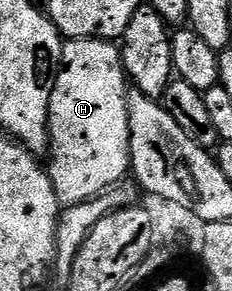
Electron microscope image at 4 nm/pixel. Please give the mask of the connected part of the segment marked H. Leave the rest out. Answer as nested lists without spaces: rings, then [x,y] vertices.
[[[71,39],[63,42],[62,65],[50,98],[50,180],[56,189],[59,206],[71,207],[93,199],[119,184],[130,171],[130,105],[128,80],[122,68],[122,52],[117,42],[109,39]]]

